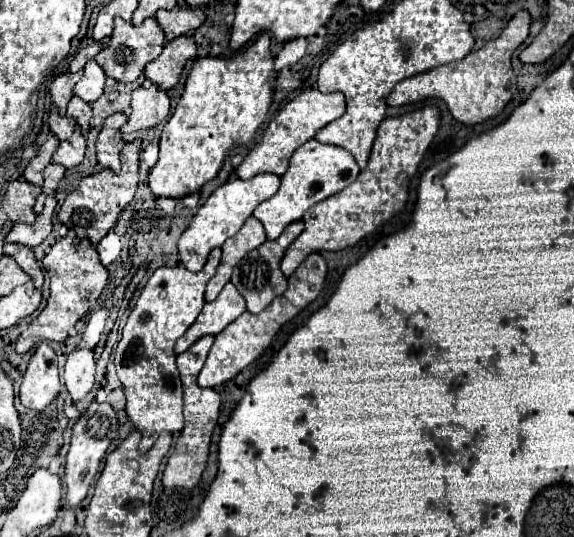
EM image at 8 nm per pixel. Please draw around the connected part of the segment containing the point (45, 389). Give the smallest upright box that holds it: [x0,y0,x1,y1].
[20,344,62,410]

